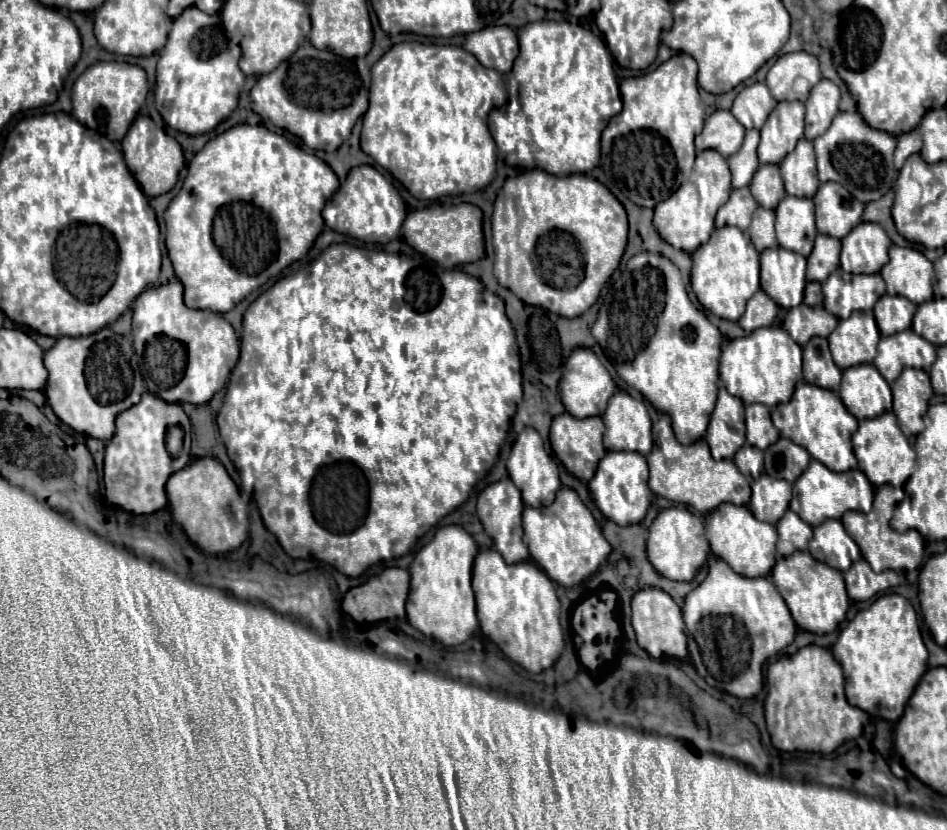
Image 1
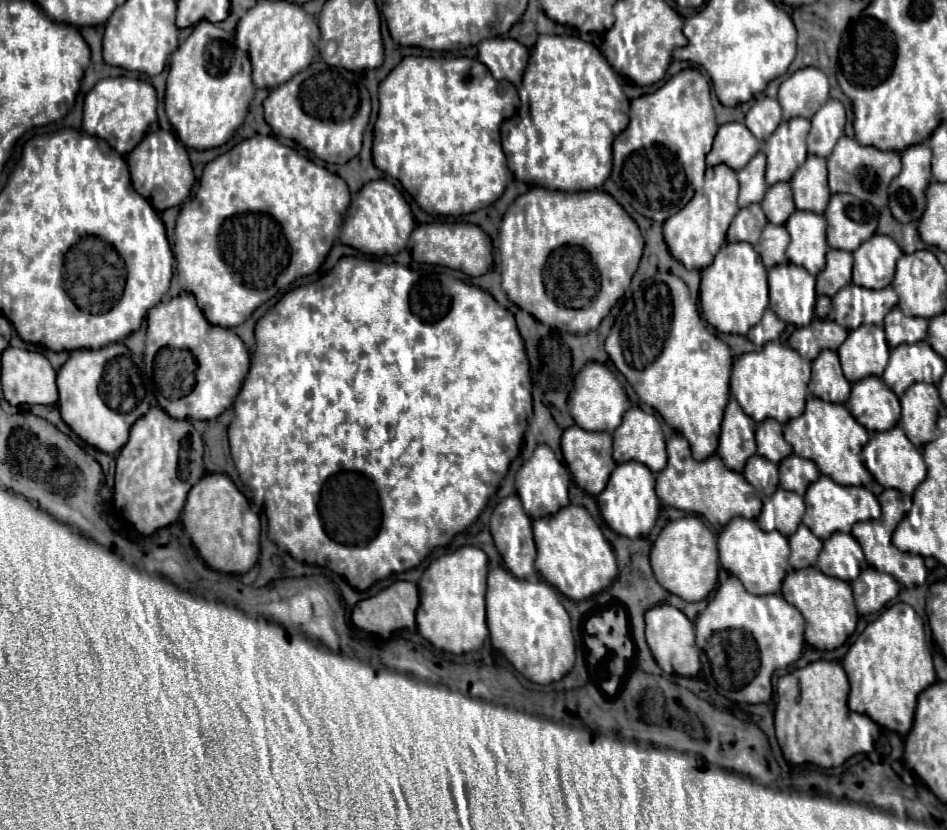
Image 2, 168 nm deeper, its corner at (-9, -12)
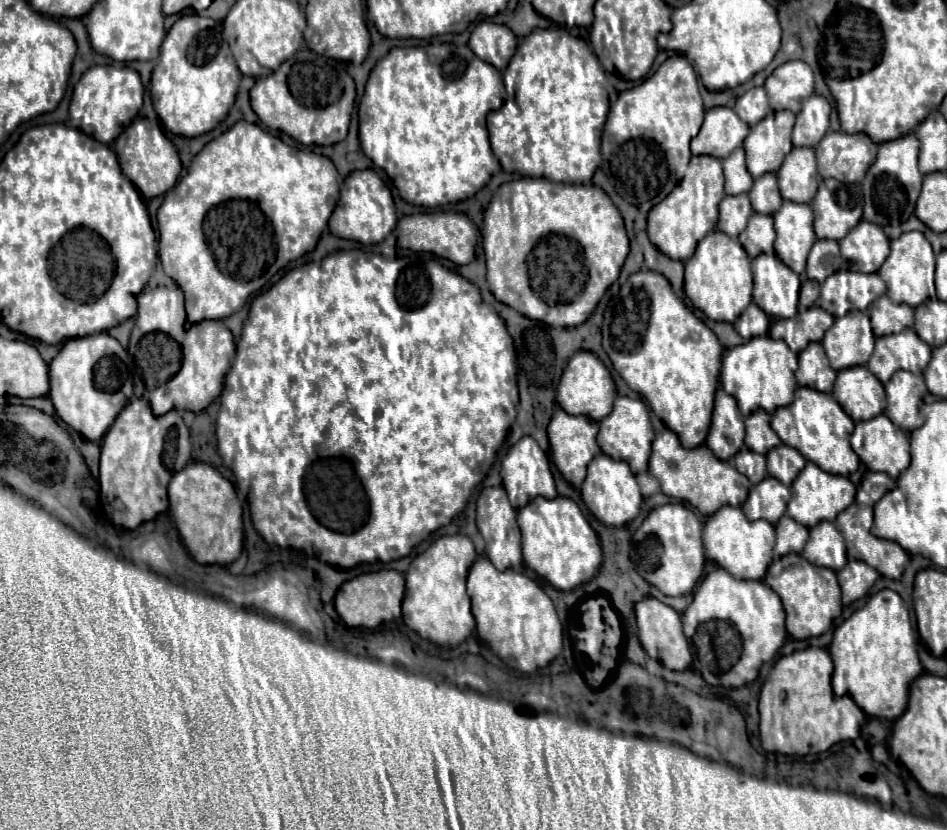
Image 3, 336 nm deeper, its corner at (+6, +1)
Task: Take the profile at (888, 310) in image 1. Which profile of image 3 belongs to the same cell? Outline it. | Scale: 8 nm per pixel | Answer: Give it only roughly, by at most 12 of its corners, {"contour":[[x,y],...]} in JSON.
{"contour":[[878,297],[868,309],[876,337],[912,327],[910,305]]}

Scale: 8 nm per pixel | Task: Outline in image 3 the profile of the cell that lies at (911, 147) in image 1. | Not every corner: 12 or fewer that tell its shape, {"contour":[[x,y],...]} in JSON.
{"contour":[[912,133],[878,145],[862,181],[866,221],[898,227],[922,187]]}

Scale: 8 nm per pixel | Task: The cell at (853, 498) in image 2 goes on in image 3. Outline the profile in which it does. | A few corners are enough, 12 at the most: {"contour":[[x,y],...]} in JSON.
{"contour":[[806,463],[786,514],[834,521],[856,495],[848,477]]}

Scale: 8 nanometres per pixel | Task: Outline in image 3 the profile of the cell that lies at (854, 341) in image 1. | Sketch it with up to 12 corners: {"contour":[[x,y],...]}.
{"contour":[[850,311],[822,345],[832,369],[866,365],[876,337],[870,317]]}

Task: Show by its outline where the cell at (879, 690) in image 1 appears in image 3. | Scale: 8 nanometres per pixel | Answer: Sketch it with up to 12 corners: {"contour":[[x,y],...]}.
{"contour":[[892,589],[828,647],[832,689],[898,719],[922,675],[917,633]]}

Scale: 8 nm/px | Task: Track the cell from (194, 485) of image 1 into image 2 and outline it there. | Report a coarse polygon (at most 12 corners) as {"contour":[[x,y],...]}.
{"contour":[[205,474],[183,508],[201,558],[247,572],[259,518],[227,474]]}

